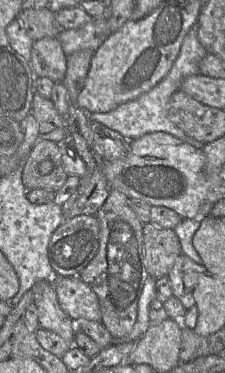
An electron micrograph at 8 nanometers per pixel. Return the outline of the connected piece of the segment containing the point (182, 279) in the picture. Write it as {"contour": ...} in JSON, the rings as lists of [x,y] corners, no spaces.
{"contour":[[[181,254],[166,276],[170,282],[172,296],[177,298],[186,310],[195,305],[192,289],[201,276],[208,274],[206,268]]]}

